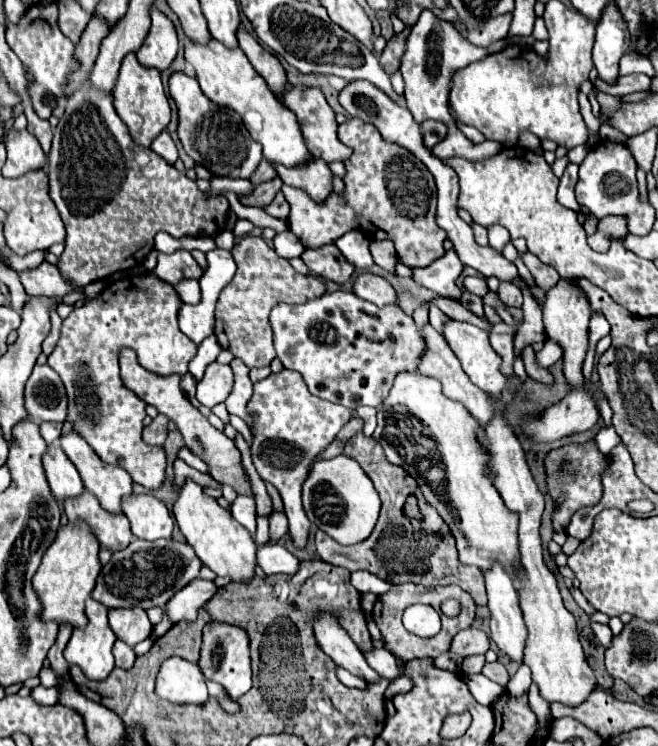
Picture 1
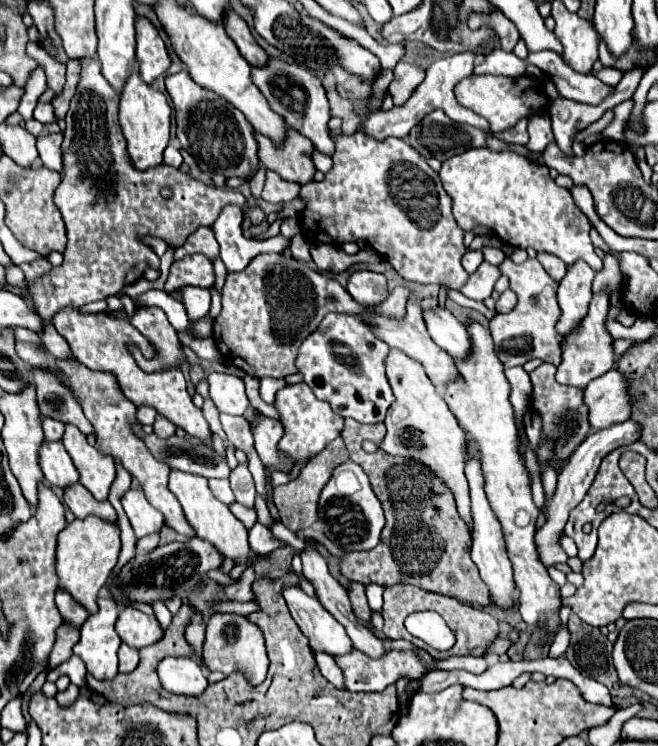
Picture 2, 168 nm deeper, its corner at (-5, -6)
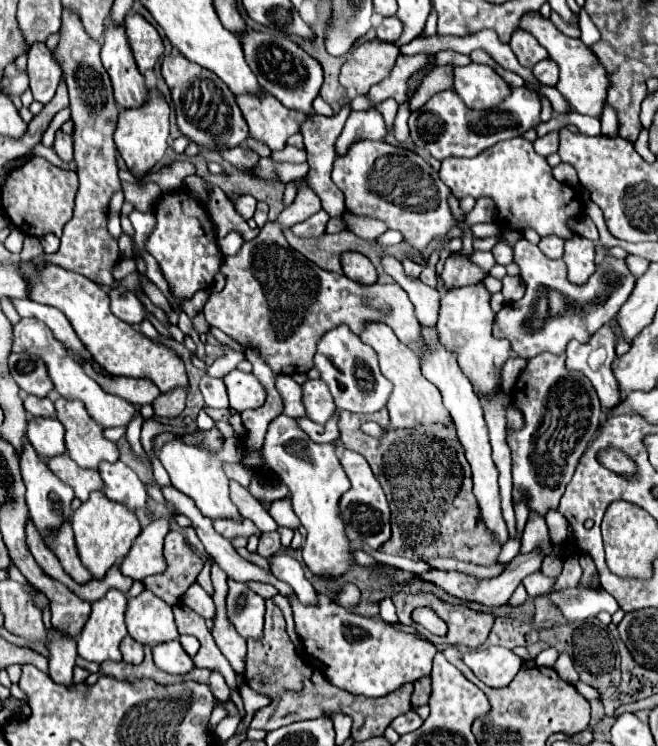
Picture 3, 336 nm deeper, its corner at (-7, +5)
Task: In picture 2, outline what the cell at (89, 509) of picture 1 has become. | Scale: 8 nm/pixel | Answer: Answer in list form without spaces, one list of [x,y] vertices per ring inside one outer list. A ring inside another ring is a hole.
[[[73,483],[73,485],[65,487],[63,501],[79,519],[83,519],[87,515],[99,515],[105,521],[113,521],[113,523],[117,521],[117,515],[115,515],[115,509],[111,507],[111,503],[97,501],[81,483]]]

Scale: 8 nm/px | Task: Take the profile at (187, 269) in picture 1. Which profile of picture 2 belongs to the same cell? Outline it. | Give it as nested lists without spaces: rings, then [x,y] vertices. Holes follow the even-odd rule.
[[[185,255],[183,259],[171,263],[169,277],[165,281],[165,291],[177,291],[187,285],[209,289],[213,281],[213,265],[205,255]]]

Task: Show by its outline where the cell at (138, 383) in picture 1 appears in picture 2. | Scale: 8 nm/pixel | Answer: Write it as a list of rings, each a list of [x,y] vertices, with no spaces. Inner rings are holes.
[[[63,307],[61,311],[57,311],[57,315],[53,315],[51,323],[53,323],[53,327],[57,327],[59,335],[63,335],[67,339],[73,355],[91,371],[111,373],[117,379],[119,389],[123,391],[123,395],[129,401],[133,401],[135,405],[155,407],[157,413],[169,417],[173,423],[177,423],[177,427],[185,429],[191,437],[197,437],[201,443],[211,441],[209,425],[207,425],[201,409],[193,405],[193,399],[187,393],[185,377],[183,377],[181,369],[175,365],[175,367],[161,369],[157,373],[145,373],[139,369],[139,365],[135,363],[131,353],[125,349],[125,343],[133,341],[135,345],[139,345],[139,349],[143,351],[143,355],[147,359],[155,357],[153,345],[127,319],[117,319],[117,317],[111,317],[109,313],[81,313],[75,307]]]

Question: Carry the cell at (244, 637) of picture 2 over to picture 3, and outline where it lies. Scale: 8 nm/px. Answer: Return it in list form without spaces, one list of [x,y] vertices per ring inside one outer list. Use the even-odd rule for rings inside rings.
[[[229,580],[227,616],[229,622],[245,640],[263,638],[263,614],[265,614],[265,600],[255,592],[251,592],[243,582]]]

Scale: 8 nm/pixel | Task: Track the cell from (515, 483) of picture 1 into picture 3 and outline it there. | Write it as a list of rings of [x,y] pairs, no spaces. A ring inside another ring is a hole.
[[[483,284],[453,288],[443,294],[441,298],[441,312],[439,312],[439,342],[457,356],[457,364],[463,374],[471,380],[475,394],[495,394],[501,388],[501,368],[511,356],[511,348],[507,340],[493,338],[493,320],[495,312],[489,306],[491,294]]]

